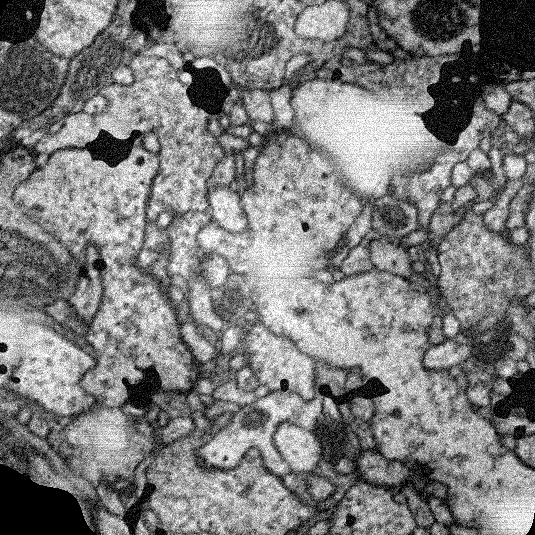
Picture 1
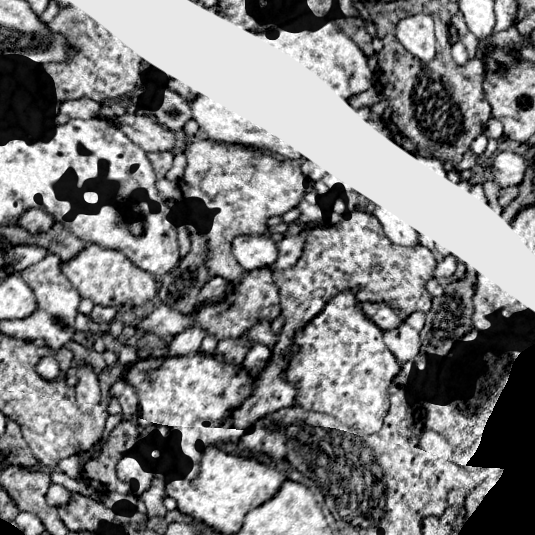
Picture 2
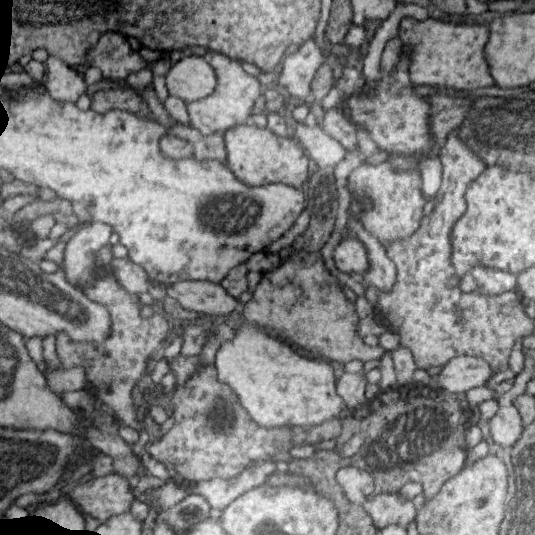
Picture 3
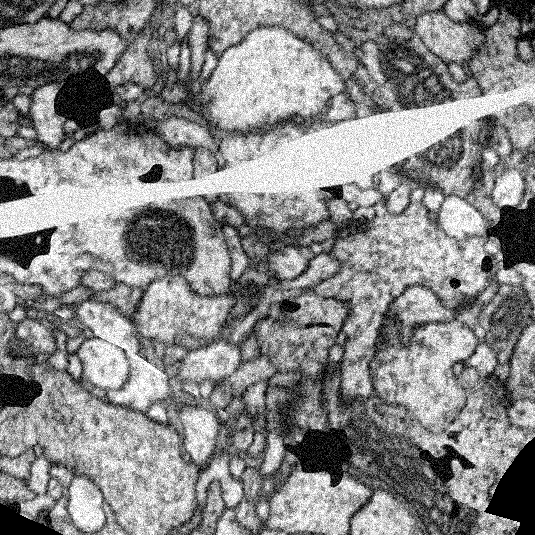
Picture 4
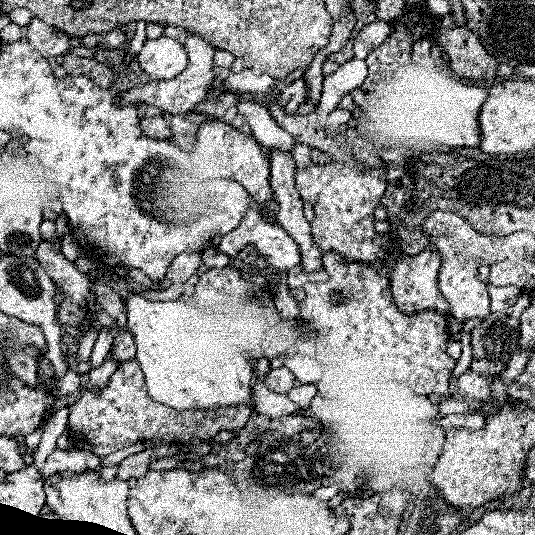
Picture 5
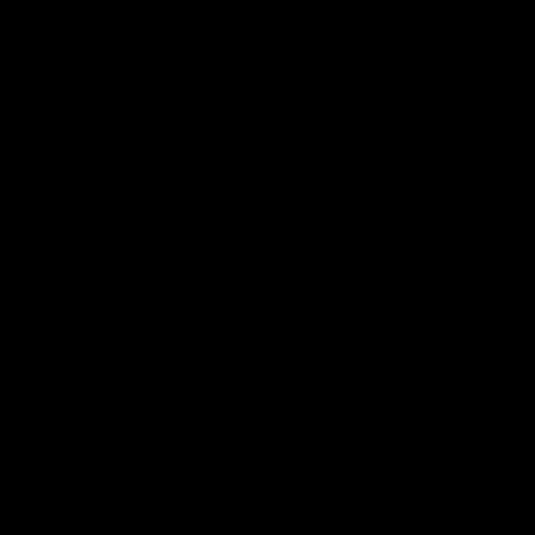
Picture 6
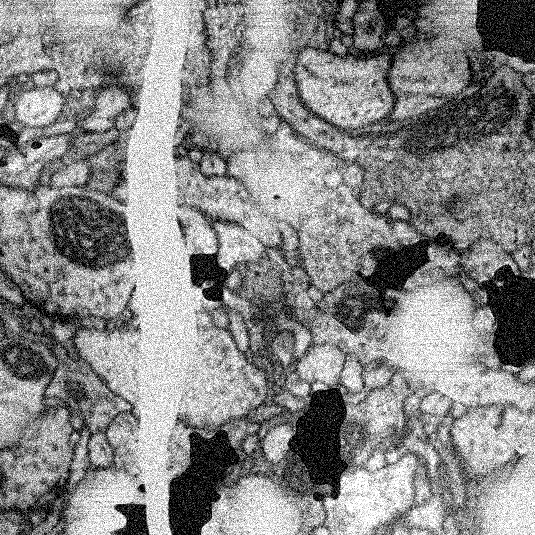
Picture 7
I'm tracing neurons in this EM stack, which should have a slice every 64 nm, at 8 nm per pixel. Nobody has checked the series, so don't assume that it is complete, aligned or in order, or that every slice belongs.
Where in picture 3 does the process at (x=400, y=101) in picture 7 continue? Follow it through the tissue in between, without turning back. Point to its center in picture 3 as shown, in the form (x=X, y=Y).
(x=521, y=48)

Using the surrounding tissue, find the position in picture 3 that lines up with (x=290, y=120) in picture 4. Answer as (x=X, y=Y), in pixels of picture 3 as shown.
(x=306, y=350)

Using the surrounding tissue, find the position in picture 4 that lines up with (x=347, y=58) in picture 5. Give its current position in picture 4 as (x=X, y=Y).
(x=217, y=498)

